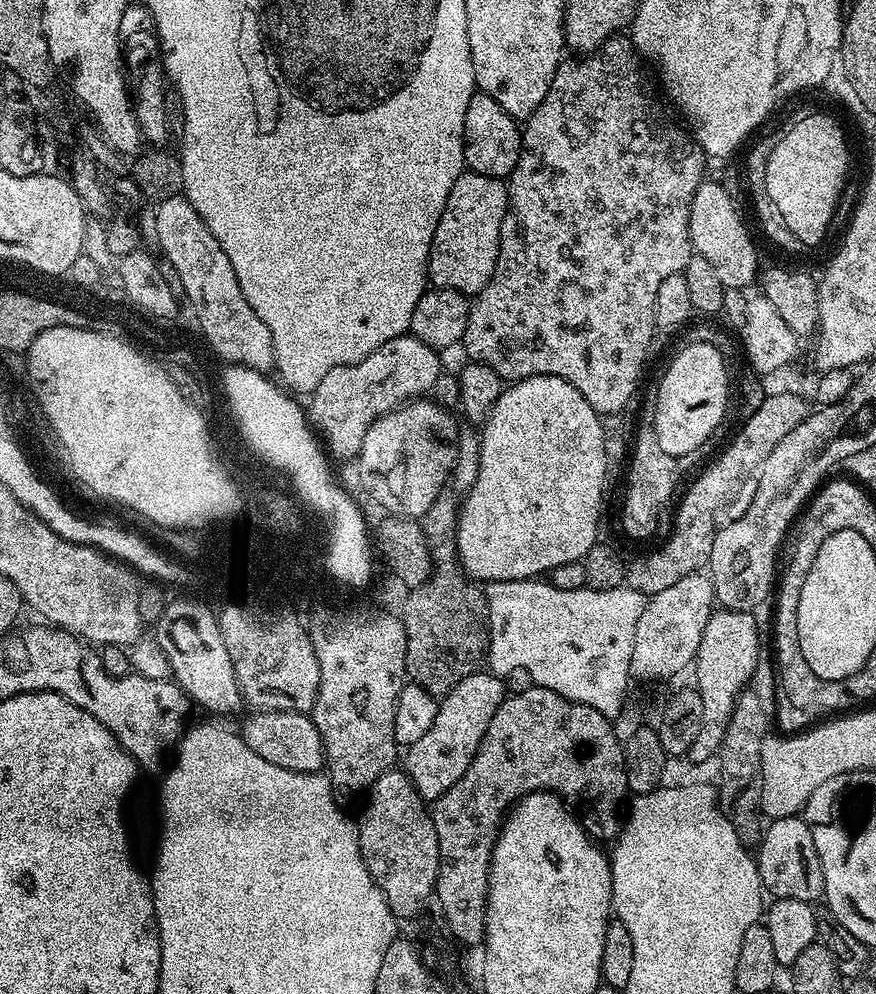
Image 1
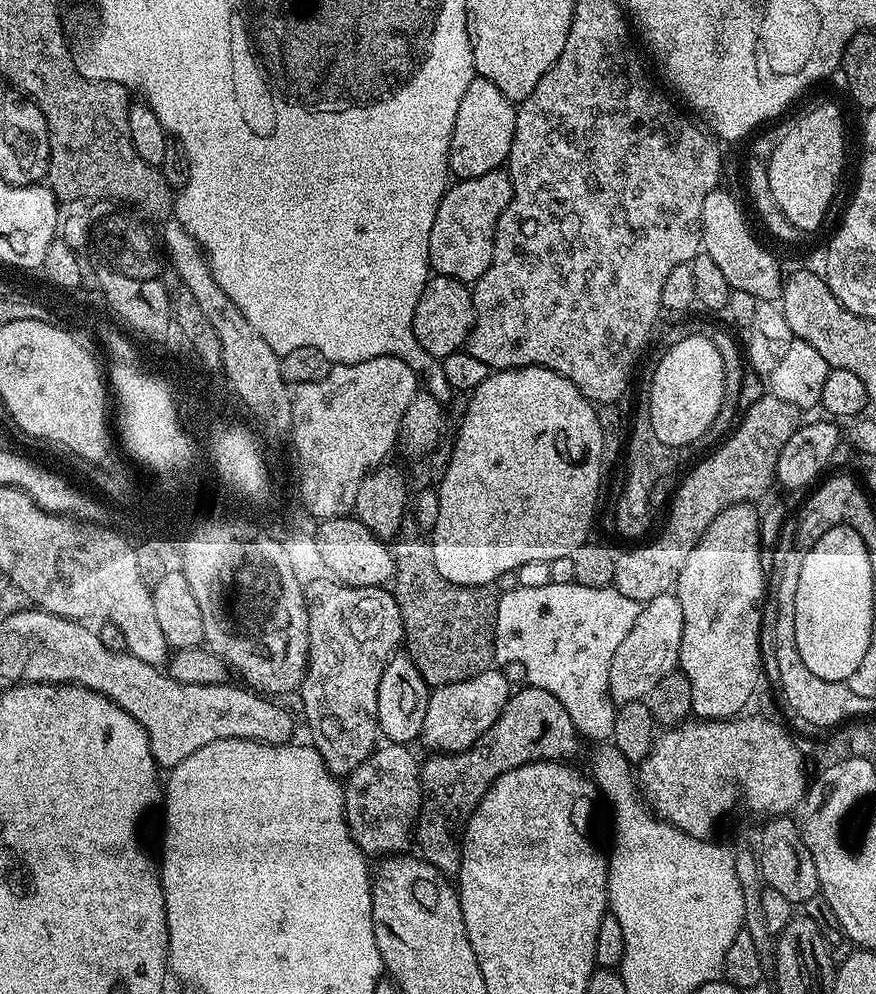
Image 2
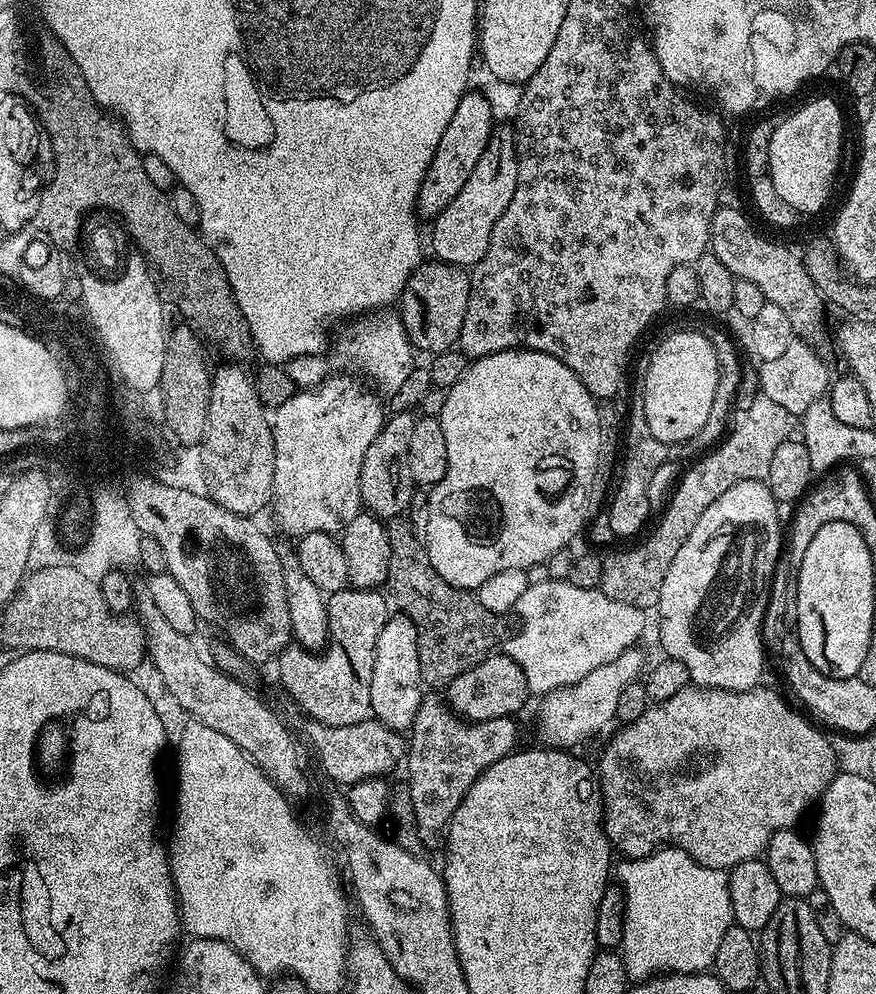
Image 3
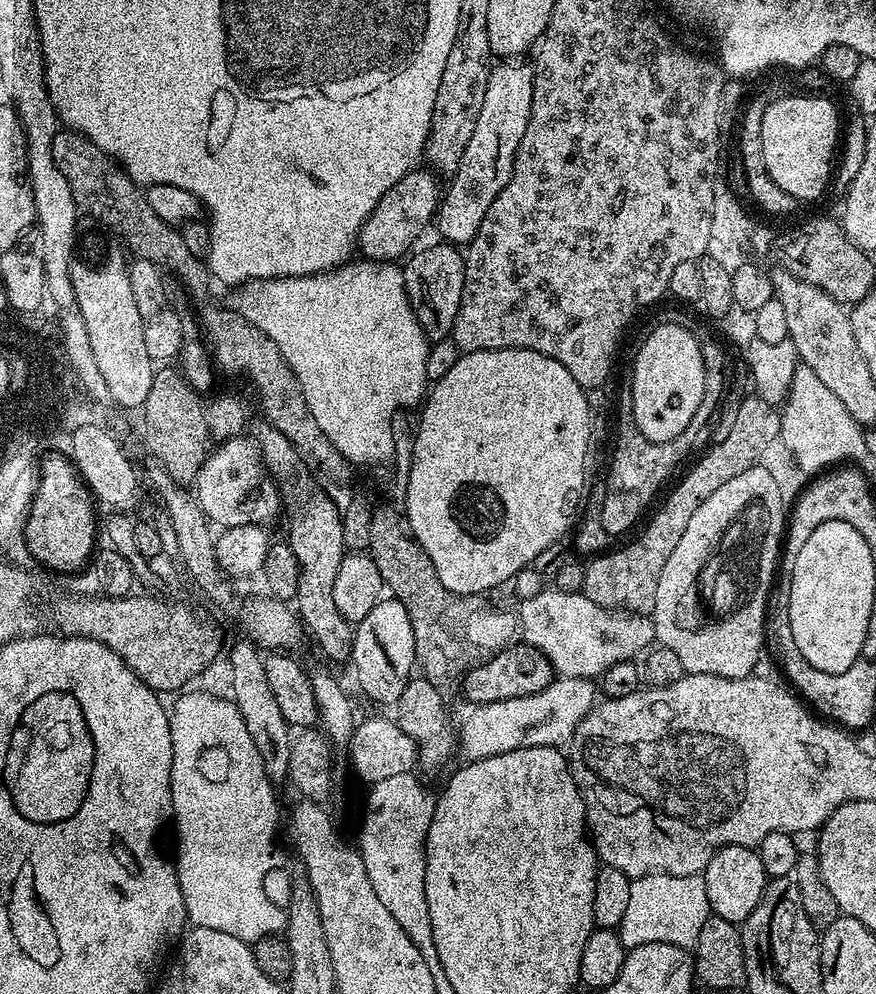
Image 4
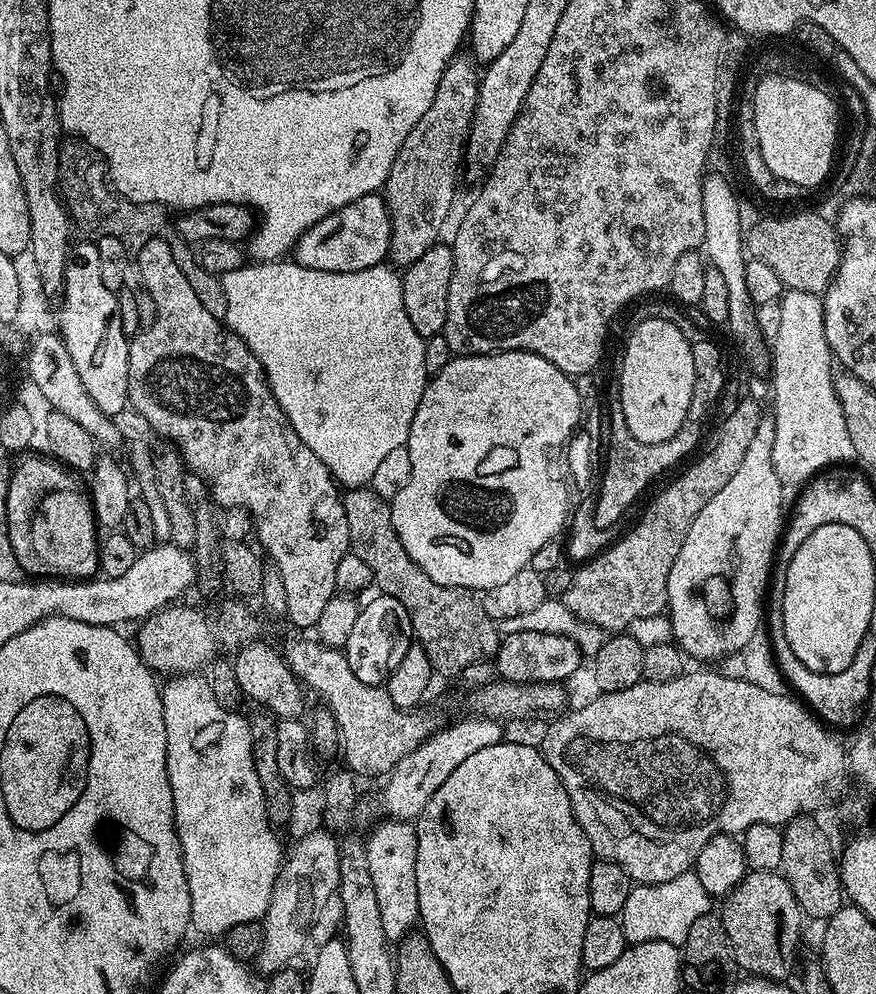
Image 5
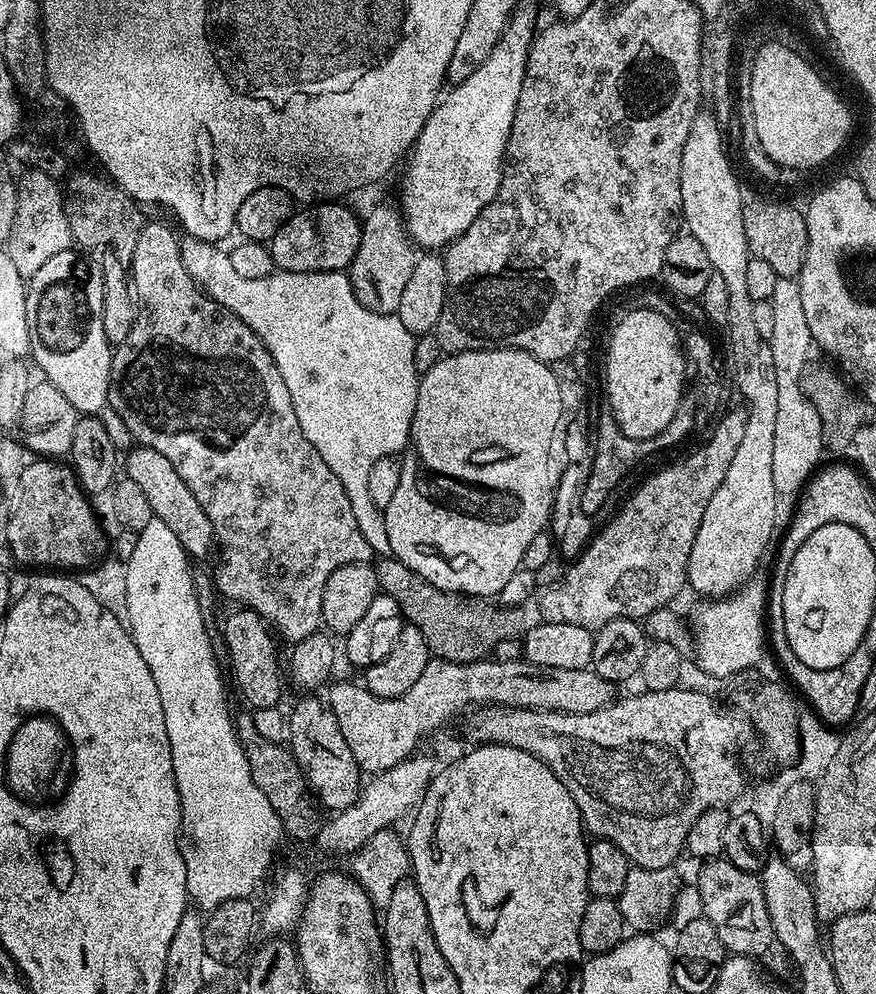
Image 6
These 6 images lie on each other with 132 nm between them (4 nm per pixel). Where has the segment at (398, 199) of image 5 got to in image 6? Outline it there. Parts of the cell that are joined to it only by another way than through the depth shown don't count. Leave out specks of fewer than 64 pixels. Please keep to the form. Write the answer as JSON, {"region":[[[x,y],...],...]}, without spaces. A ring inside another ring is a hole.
{"region":[[[380,204],[362,220],[358,254],[346,271],[356,296],[368,308],[376,312],[395,313],[398,302],[402,302],[402,290],[418,259],[417,245],[413,244],[404,230],[404,217],[399,207]]]}

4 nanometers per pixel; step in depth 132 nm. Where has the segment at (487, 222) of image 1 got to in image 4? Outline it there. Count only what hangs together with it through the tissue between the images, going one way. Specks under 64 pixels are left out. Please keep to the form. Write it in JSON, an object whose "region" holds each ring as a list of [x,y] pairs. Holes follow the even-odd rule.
{"region":[[[504,58],[493,63],[489,71],[474,134],[470,134],[470,142],[466,142],[466,150],[462,150],[458,170],[447,181],[448,188],[446,184],[434,217],[434,228],[453,246],[467,246],[472,241],[478,226],[482,226],[482,218],[486,218],[486,210],[490,210],[490,202],[502,194],[512,177],[518,142],[522,142],[522,134],[526,134],[534,98],[533,65],[526,61],[524,58]]]}

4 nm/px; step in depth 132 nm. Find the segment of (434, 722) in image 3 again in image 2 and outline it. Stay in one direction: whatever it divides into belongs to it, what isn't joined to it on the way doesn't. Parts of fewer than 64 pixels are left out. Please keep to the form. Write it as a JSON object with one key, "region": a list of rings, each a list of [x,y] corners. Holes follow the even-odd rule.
{"region":[[[524,686],[524,689],[521,690],[521,692],[513,691],[511,695],[509,695],[508,698],[508,705],[502,710],[502,714],[499,716],[498,719],[494,722],[494,726],[490,726],[490,730],[486,730],[486,734],[482,734],[475,742],[474,746],[470,746],[466,751],[464,752],[449,752],[447,754],[432,754],[429,755],[429,760],[426,759],[421,763],[420,766],[420,814],[416,818],[416,827],[414,829],[414,844],[417,844],[420,849],[418,849],[419,855],[423,857],[423,859],[427,860],[429,864],[433,864],[434,867],[438,869],[442,875],[447,876],[449,878],[455,877],[457,873],[460,871],[460,842],[464,834],[464,827],[468,824],[468,819],[470,818],[470,814],[474,814],[474,810],[478,806],[478,802],[482,802],[482,798],[486,794],[486,790],[490,790],[490,786],[495,782],[496,779],[499,778],[502,774],[506,774],[506,770],[514,770],[518,766],[522,766],[523,764],[530,764],[533,760],[558,760],[558,761],[564,761],[568,762],[571,761],[573,758],[572,755],[576,752],[576,747],[579,746],[579,744],[582,743],[581,737],[578,735],[576,731],[576,727],[574,726],[574,722],[570,722],[570,714],[566,714],[566,706],[562,706],[562,702],[558,702],[558,698],[554,698],[554,694],[546,694],[546,690],[542,690],[541,688],[534,688],[531,686]]]}

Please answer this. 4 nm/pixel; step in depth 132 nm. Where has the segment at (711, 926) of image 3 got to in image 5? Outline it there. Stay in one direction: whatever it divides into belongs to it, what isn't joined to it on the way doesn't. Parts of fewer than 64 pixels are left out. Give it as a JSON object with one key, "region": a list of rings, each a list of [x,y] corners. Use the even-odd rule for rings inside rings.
{"region":[[[695,871],[683,872],[678,874],[678,878],[670,878],[670,882],[636,884],[618,919],[629,945],[657,940],[683,946],[686,934],[690,934],[690,926],[694,926],[695,920],[702,918],[702,914],[709,912],[708,903],[708,892],[702,890],[702,882],[698,882]]]}

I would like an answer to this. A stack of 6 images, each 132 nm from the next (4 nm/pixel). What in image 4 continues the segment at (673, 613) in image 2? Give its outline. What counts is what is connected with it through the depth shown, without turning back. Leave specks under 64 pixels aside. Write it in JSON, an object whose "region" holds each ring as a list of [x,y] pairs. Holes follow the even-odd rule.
{"region":[[[560,676],[538,694],[506,698],[502,702],[474,704],[464,716],[464,729],[458,732],[458,752],[471,762],[506,754],[519,748],[554,748],[571,741],[574,730],[598,700],[598,688],[592,680]]]}

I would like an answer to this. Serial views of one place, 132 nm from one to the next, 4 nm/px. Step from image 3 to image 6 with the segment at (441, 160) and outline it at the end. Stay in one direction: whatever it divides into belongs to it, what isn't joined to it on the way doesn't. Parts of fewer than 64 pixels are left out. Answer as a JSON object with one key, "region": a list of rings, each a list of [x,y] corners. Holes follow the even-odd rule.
{"region":[[[320,202],[315,206],[304,206],[301,210],[293,211],[287,220],[274,234],[270,242],[271,254],[275,267],[281,272],[338,272],[347,269],[352,259],[358,254],[362,220],[348,208],[343,208],[340,202]]]}

